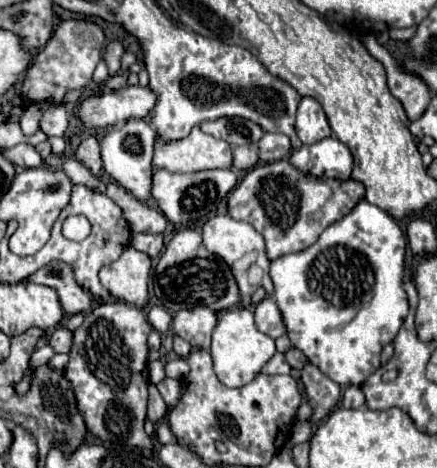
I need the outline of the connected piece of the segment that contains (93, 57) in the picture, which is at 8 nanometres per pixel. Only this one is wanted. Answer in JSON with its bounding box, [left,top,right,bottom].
[22,19,104,105]

